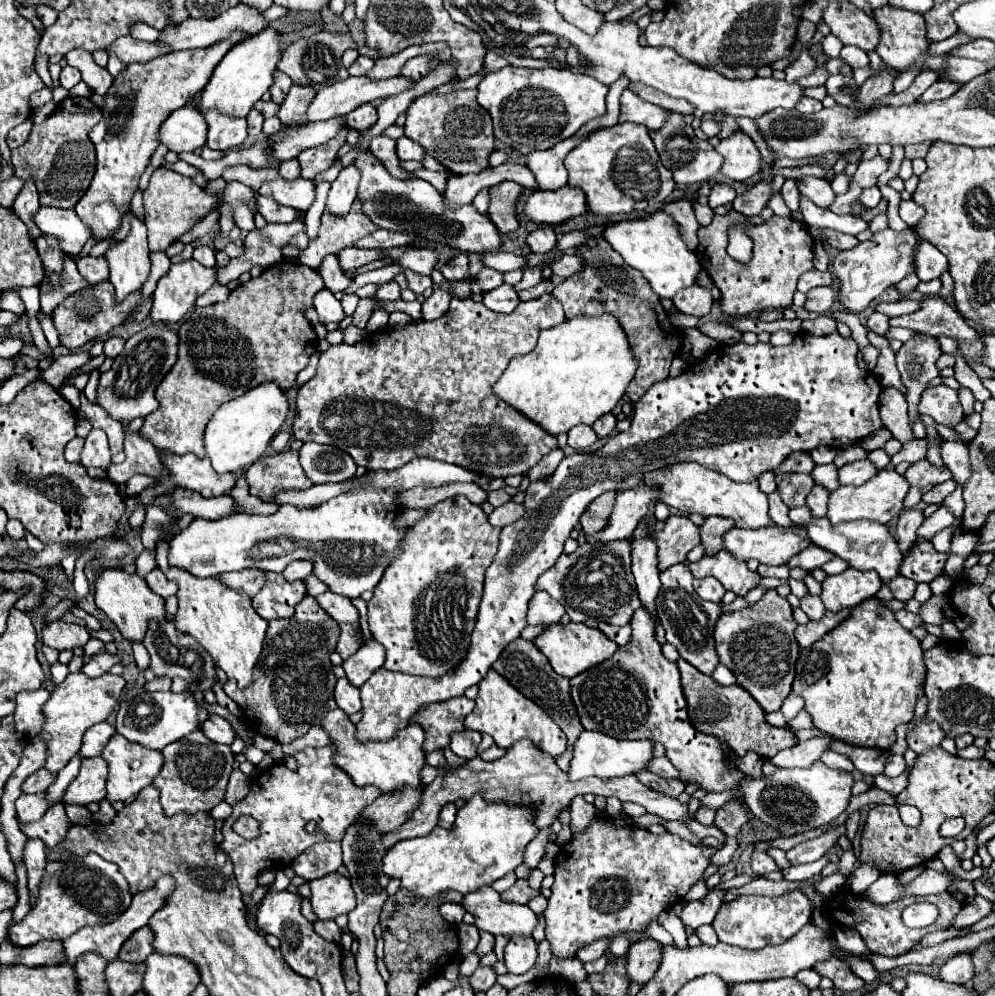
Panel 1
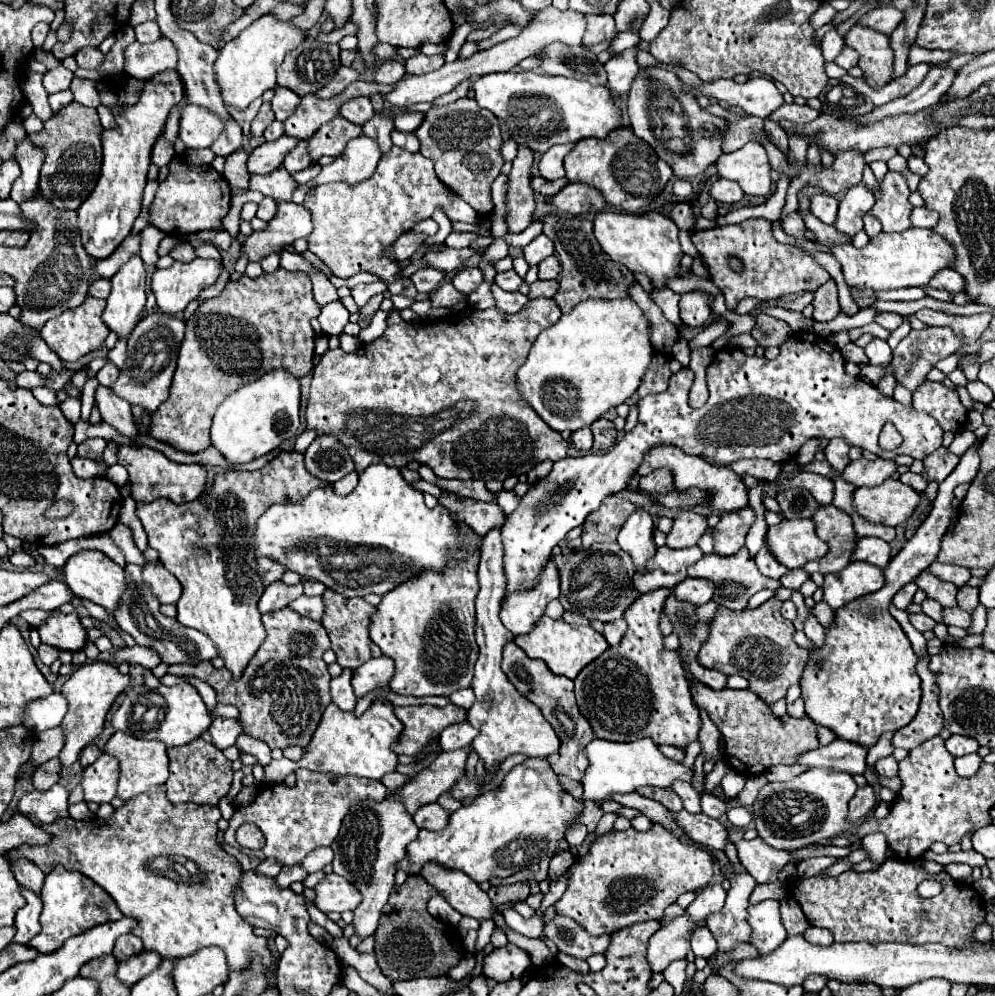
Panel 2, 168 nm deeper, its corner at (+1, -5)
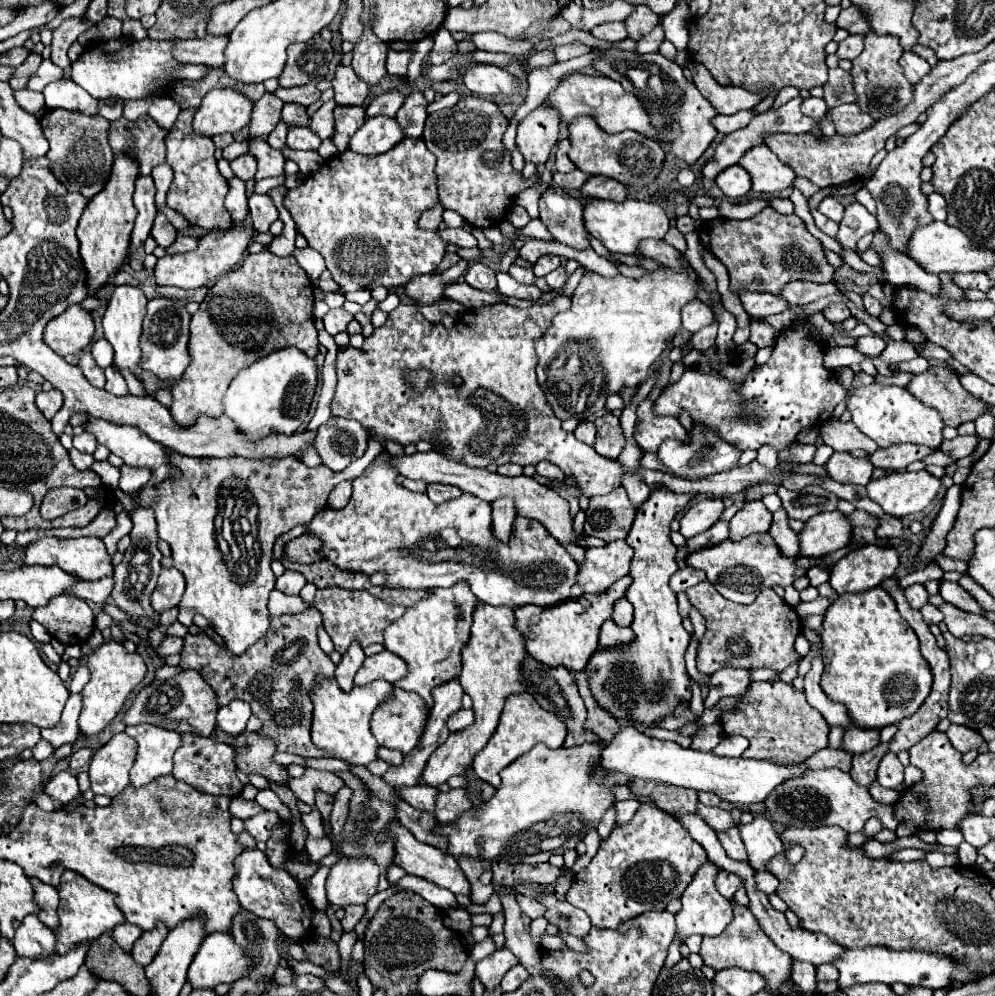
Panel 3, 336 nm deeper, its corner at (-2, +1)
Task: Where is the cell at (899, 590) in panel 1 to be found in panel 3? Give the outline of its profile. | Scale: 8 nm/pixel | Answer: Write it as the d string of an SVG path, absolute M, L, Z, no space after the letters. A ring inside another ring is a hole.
M911 585L903 593L905 593L905 597L913 609L921 609L923 605L929 603L929 593L923 585Z

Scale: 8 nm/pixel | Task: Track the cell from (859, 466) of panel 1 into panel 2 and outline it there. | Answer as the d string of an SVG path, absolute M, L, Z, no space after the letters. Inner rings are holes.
M862 457L858 461L850 461L846 469L840 473L840 477L846 483L852 483L854 487L874 487L892 477L894 471L896 471L894 461L884 461L884 459L868 461Z

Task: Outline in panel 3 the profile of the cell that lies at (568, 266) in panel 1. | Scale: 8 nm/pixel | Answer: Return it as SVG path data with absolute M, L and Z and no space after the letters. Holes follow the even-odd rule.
M547 253L547 255L543 255L543 257L535 263L533 271L535 271L537 277L545 277L547 273L555 271L559 265L561 265L561 259L559 259L557 255L549 255L549 253Z

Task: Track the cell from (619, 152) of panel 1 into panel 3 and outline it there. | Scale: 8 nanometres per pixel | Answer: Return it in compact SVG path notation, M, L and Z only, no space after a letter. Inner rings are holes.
M581 115L569 121L569 141L571 141L569 159L573 159L577 169L591 175L617 179L623 185L643 187L651 183L661 171L665 161L665 151L657 141L641 137L639 133L633 133L633 131L623 131L615 135L603 133L603 129L589 115Z

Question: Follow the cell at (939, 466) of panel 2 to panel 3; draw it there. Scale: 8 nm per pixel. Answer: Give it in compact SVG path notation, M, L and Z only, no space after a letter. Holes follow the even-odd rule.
M959 435L951 441L943 441L941 445L941 451L947 453L947 455L953 455L955 459L961 459L961 457L967 457L975 451L979 443L979 437L977 435Z

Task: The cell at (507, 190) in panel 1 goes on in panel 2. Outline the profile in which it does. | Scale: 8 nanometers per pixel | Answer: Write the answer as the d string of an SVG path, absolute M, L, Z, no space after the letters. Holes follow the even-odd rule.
M518 147L518 155L508 175L508 191L506 191L506 209L508 209L506 225L510 233L522 233L532 223L534 213L534 191L530 187L532 161L534 153L526 151L526 147Z

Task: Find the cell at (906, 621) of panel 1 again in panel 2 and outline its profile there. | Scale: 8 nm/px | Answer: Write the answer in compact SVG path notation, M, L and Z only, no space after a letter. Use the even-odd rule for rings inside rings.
M912 613L912 615L910 615L910 623L912 623L920 633L924 633L924 631L928 631L928 629L932 629L932 627L936 625L936 621L930 619L930 617L924 615L924 613Z

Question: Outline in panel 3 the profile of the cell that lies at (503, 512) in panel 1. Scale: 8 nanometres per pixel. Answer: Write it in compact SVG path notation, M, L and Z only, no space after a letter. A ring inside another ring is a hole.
M429 483L427 485L427 495L433 503L445 503L449 499L457 499L461 495L461 489L453 485L441 485L441 483Z

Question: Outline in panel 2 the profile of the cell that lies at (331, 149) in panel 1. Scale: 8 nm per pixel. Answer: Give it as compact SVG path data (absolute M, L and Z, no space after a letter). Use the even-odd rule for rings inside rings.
M336 115L332 121L324 123L306 141L308 155L310 155L312 163L318 163L318 159L324 157L324 155L338 157L342 153L342 149L346 147L346 143L350 139L356 139L358 135L362 135L362 127L354 127L352 123L346 123L346 119Z

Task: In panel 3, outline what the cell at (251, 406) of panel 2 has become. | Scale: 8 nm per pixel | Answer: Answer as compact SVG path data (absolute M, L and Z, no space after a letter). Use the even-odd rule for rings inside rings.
M297 347L277 349L241 369L225 393L225 415L231 417L249 441L271 433L293 435L309 413L317 387L317 363Z

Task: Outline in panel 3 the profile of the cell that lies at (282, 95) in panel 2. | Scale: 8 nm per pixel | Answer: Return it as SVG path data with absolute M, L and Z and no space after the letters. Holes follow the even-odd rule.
M287 103L283 107L283 121L287 125L299 125L299 127L309 127L309 123L311 123L307 109L303 105L295 105L295 103Z

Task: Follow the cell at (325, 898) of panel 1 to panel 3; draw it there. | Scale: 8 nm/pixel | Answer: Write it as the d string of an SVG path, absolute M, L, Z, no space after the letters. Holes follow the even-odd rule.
M341 857L327 877L327 901L337 907L345 905L365 905L375 893L379 885L381 869L371 857Z

